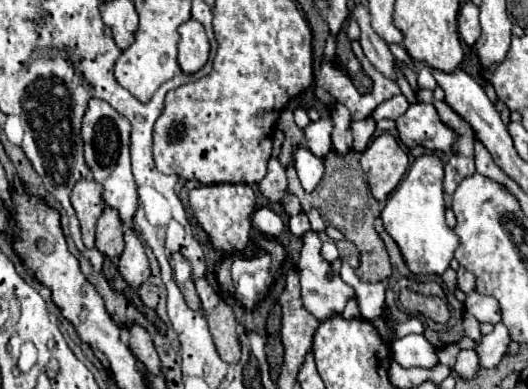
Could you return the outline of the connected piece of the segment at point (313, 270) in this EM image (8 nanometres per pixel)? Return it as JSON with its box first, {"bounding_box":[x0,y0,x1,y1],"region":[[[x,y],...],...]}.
{"bounding_box":[299,231,357,321],"region":[[[307,231],[303,235],[303,249],[301,249],[301,259],[299,259],[299,275],[301,275],[301,295],[303,295],[303,305],[305,309],[315,315],[319,321],[325,321],[329,317],[339,315],[349,299],[357,299],[357,293],[351,285],[347,285],[341,277],[331,277],[331,265],[319,255],[321,241],[315,231]]]}

